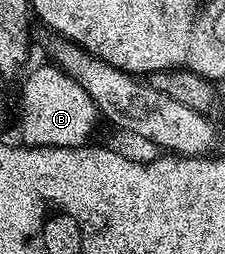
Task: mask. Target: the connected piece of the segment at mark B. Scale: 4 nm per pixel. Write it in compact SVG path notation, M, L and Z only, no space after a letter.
M46 62L42 68L37 68L25 80L21 88L21 136L26 145L31 148L79 148L90 143L89 135L97 128L99 113L91 94L75 82L59 66Z

